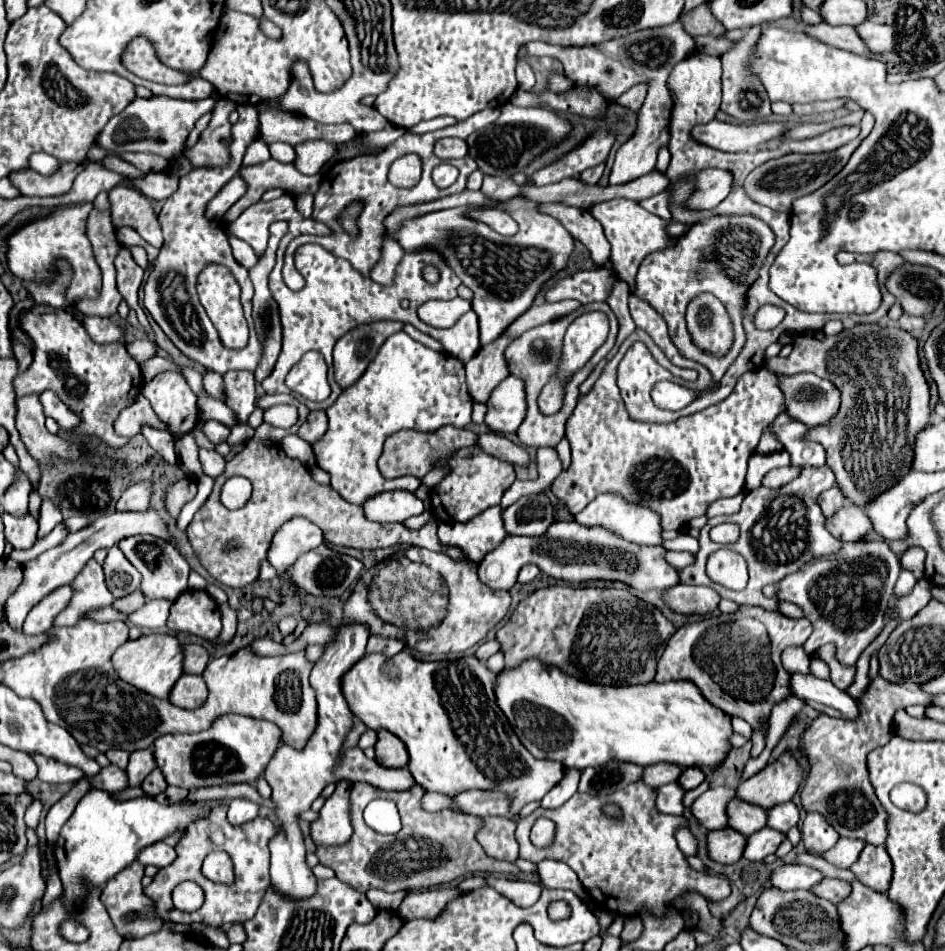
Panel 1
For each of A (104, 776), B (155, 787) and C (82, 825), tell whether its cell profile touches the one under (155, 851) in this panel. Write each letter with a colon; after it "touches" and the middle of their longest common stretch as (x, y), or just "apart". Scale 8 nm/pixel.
A: apart
B: apart
C: touches (145, 847)

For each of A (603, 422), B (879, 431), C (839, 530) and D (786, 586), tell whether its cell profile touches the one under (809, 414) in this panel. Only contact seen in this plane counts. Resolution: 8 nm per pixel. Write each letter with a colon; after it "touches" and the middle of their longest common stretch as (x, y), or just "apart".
A: touches (781, 390)
B: touches (824, 379)
C: apart
D: apart

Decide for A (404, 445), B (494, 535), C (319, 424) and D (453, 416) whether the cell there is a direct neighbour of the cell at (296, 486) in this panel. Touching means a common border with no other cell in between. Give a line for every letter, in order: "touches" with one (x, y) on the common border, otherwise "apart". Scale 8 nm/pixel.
A: apart
B: touches (452, 546)
C: touches (302, 422)
D: touches (343, 497)

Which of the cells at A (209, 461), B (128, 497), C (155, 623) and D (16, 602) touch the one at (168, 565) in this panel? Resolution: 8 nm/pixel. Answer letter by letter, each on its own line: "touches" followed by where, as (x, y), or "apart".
A: apart
B: apart
C: touches (160, 598)
D: touches (143, 534)

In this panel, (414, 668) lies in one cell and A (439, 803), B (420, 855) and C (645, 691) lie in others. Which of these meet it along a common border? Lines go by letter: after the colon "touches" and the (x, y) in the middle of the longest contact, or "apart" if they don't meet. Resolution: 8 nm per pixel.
A: touches (440, 793)
B: touches (421, 786)
C: touches (516, 732)

